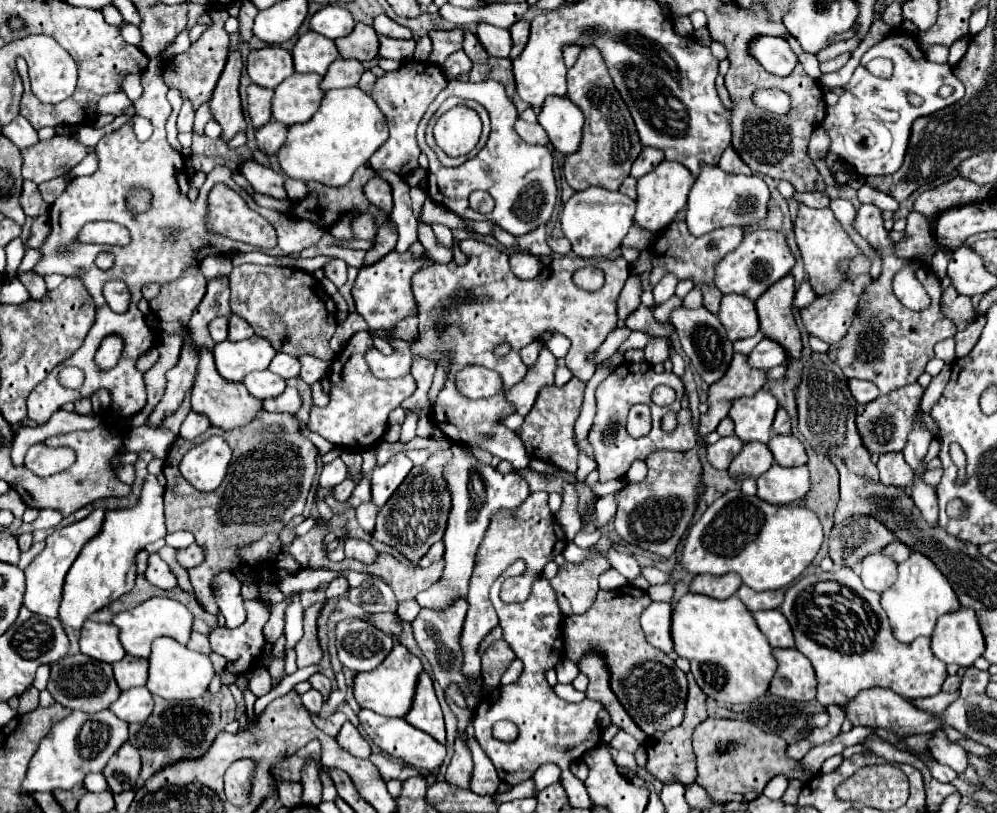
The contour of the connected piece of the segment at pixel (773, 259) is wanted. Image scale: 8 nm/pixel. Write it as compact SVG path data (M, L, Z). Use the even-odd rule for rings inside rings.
M777 230L745 232L741 244L715 264L715 286L723 294L743 294L755 302L767 288L785 278L795 266L795 254L787 246L787 238Z

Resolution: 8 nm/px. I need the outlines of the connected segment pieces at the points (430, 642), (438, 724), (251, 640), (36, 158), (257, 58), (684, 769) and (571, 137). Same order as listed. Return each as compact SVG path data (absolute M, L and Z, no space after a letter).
M457 600L449 610L445 612L431 612L431 610L421 610L419 616L413 620L413 632L415 632L415 640L421 646L423 654L427 656L427 660L433 666L433 674L437 678L437 682L441 684L441 688L447 688L449 684L459 684L463 694L467 690L467 680L461 676L461 662L463 662L463 652L459 648L459 632L463 628L463 620L465 620L465 612L467 612L467 602L465 600Z
M425 670L417 678L413 704L411 704L411 710L405 714L405 720L411 726L433 736L437 742L445 744L445 726L443 726L441 706L439 706L439 700L435 696L433 682Z
M245 600L245 610L247 620L237 630L221 632L221 628L211 628L209 632L211 650L227 660L227 670L233 676L247 674L265 652L263 626L269 620L269 610L261 600Z
M53 136L49 140L41 140L35 146L21 150L23 178L41 184L57 176L65 176L65 172L71 172L87 152L89 148L75 136Z
M267 46L251 50L247 56L247 74L255 84L263 88L275 88L293 74L291 54L281 46Z
M691 672L687 674L687 680L689 680L689 698L687 698L687 710L685 710L683 722L679 726L671 728L671 730L655 732L645 744L647 768L655 778L659 778L663 782L669 782L669 780L677 778L677 780L681 780L685 784L693 784L695 776L697 776L697 772L695 772L695 752L693 752L693 746L691 746L691 732L695 730L697 724L701 724L707 718L707 712L705 712L707 696L701 692L701 688L697 686Z
M549 96L541 106L539 124L561 154L571 154L579 148L583 112L567 96Z

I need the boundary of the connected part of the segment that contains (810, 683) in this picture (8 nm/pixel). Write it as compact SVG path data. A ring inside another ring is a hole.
M773 648L773 656L777 660L777 670L769 684L769 692L785 700L813 700L817 682L811 662L795 648Z

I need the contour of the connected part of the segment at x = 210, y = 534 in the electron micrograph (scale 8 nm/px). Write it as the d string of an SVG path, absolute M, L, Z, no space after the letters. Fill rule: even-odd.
M261 410L257 418L241 428L223 430L217 426L211 426L203 438L219 434L227 440L227 444L233 450L233 460L229 464L229 472L223 480L223 484L215 492L199 492L195 488L189 488L189 484L179 476L179 460L183 454L199 444L199 440L183 440L181 436L175 438L175 442L169 448L163 474L167 478L165 486L165 524L167 532L187 530L195 536L195 542L207 552L207 560L201 566L189 570L191 584L195 588L195 596L199 604L211 612L217 614L219 608L215 604L213 592L211 592L211 578L219 570L229 570L233 564L239 562L235 550L237 546L251 544L253 540L261 538L265 532L281 532L285 524L291 522L295 514L303 512L305 498L309 494L309 486L315 476L315 458L317 448L311 440L299 434L299 420L293 414L269 414ZM269 422L281 422L287 432L283 436L271 436L271 434L259 434Z

